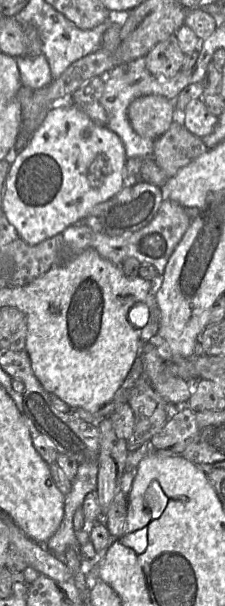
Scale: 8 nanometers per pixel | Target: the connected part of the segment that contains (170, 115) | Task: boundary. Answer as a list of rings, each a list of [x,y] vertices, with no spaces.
[[[146,95],[134,99],[127,109],[133,130],[141,137],[156,140],[177,118],[174,100],[161,95]]]

